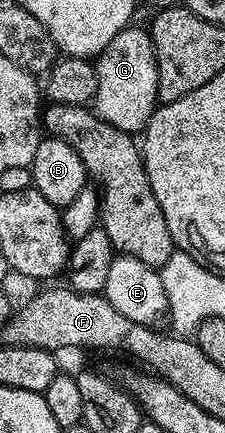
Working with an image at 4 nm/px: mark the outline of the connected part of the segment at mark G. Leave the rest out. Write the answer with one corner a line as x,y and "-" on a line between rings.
128,27
113,35
109,47
100,51
93,61
97,75
93,112
105,123
132,135
146,130
159,101
159,80
151,34
146,28
135,28

